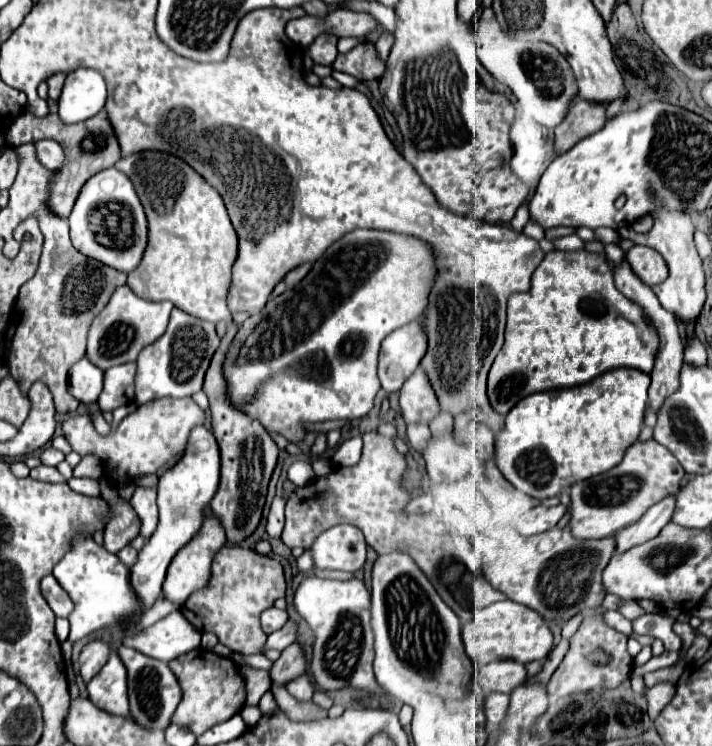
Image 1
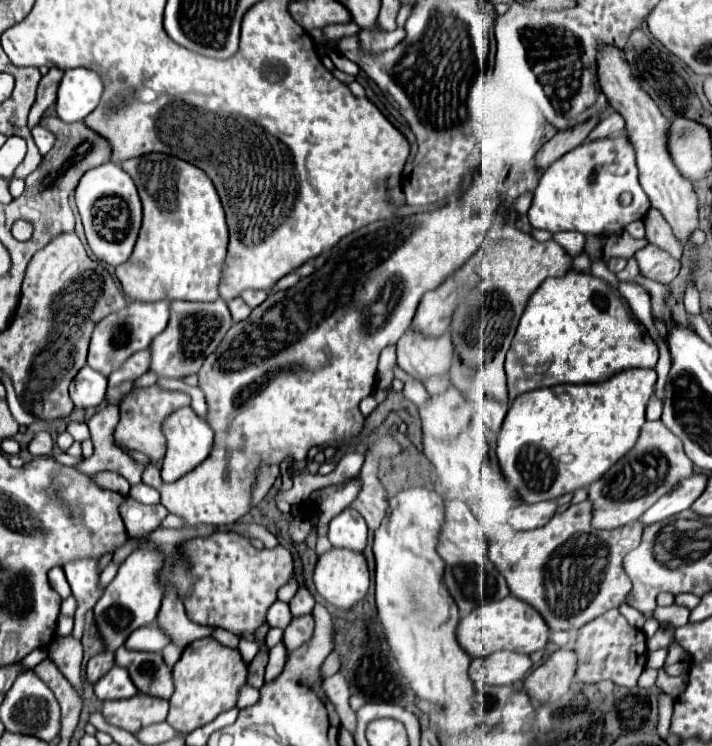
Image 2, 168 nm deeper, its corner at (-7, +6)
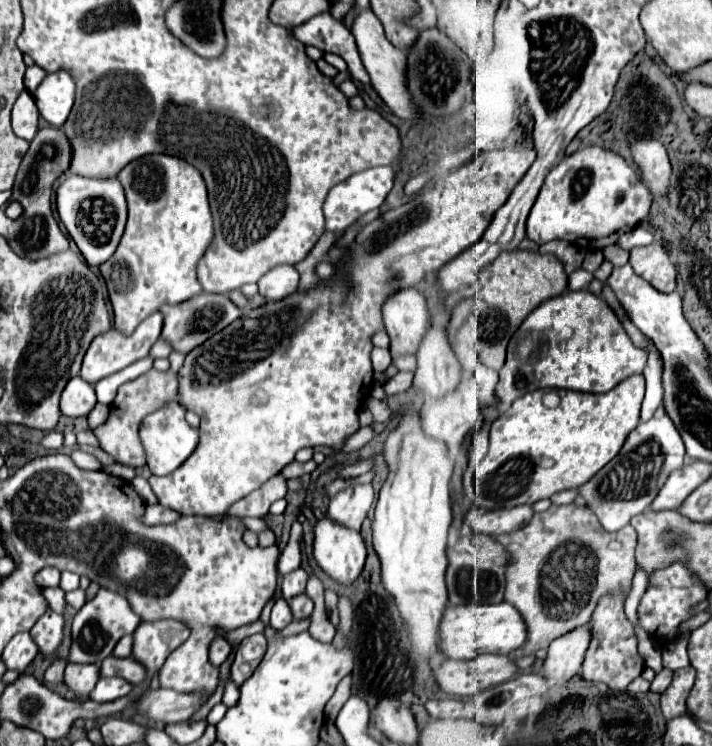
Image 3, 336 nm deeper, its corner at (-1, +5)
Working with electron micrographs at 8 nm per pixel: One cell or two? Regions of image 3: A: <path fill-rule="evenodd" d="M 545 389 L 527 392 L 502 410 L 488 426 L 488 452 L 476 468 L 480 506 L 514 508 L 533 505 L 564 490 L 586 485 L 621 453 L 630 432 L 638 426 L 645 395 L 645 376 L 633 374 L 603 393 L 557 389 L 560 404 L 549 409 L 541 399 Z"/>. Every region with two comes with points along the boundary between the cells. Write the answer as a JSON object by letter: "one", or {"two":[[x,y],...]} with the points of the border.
{"A":"one"}

